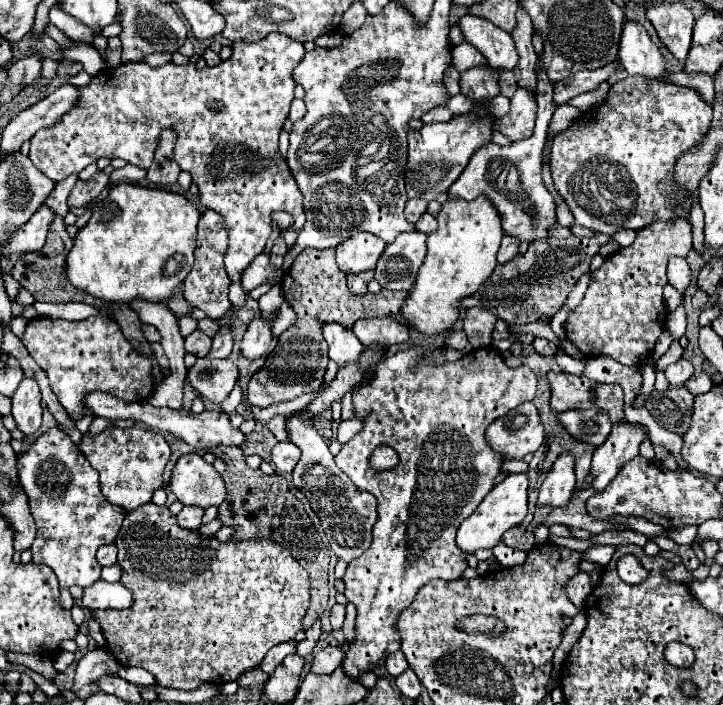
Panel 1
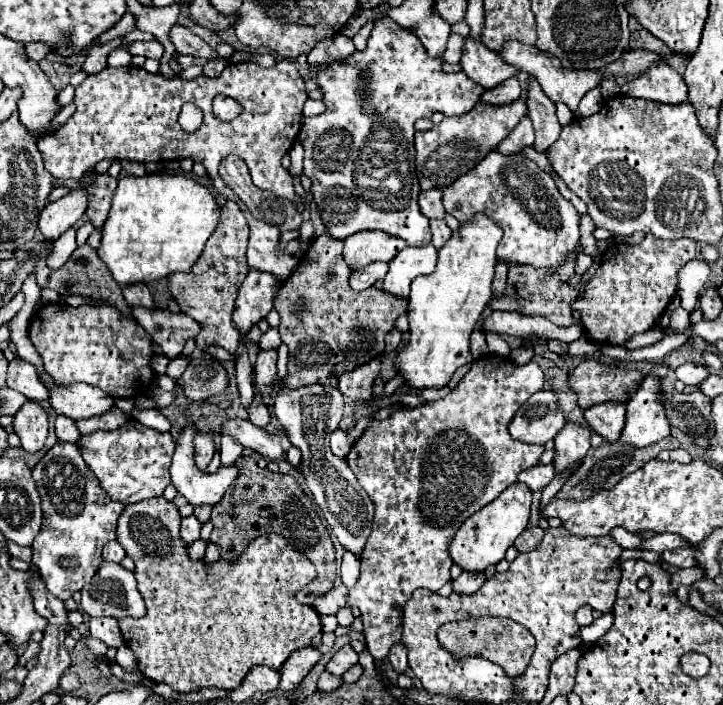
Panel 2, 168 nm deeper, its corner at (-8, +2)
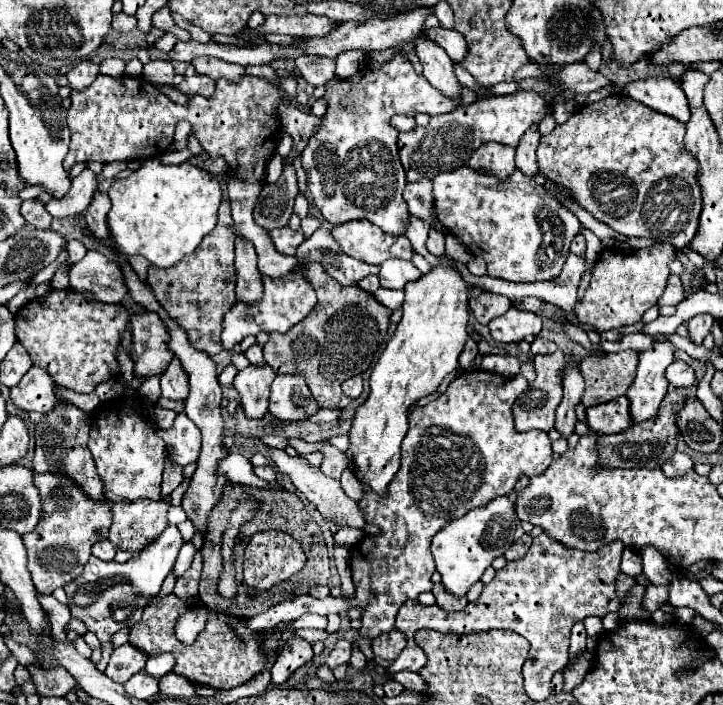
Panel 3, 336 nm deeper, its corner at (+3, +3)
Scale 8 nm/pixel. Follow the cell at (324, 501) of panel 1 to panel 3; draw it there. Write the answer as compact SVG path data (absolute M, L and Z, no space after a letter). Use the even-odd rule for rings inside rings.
M278 375L272 383L268 411L282 423L302 423L310 415L316 415L320 405L300 375Z

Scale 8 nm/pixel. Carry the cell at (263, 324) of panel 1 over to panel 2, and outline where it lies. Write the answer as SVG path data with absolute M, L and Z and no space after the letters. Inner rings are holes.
M259 350L257 362L253 366L253 376L255 376L255 386L257 392L263 398L263 404L271 404L271 386L277 378L277 352L275 350Z

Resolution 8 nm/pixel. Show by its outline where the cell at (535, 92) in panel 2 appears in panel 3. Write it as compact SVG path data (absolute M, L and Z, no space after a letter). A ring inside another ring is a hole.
M534 123L524 137L520 139L518 147L516 147L516 167L520 167L522 173L528 173L530 177L534 177L538 173L538 165L536 165L536 147L540 141L540 131L538 131L538 123Z

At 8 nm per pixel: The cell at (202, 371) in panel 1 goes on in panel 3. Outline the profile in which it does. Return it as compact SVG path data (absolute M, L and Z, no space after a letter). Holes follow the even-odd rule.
M172 359L168 369L162 375L162 397L174 399L174 401L184 401L190 393L188 387L188 373L184 371L180 359Z

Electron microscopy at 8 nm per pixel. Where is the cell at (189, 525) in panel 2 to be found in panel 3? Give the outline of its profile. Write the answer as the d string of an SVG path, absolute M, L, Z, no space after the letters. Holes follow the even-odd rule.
M168 525L164 533L154 541L154 545L140 553L140 557L132 557L126 563L100 561L98 557L90 557L84 573L76 581L68 583L68 587L64 587L72 617L84 621L88 631L96 633L96 637L102 643L102 661L98 663L100 671L106 669L106 663L114 649L110 643L110 635L124 627L132 627L136 621L140 621L148 597L160 593L162 581L172 571L182 545L184 541L178 527Z

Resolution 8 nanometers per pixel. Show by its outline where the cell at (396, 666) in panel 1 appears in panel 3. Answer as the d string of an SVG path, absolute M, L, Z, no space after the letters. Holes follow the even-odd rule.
M392 629L390 633L382 633L380 637L376 637L372 641L372 651L376 657L380 657L384 661L394 661L400 655L400 651L404 649L404 645L406 645L404 635L398 629Z

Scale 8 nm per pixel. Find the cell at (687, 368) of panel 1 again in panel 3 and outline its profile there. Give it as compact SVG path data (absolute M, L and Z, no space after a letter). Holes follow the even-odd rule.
M674 361L668 369L666 369L666 379L674 385L674 387L690 387L696 383L696 373L690 365L686 365L684 361Z

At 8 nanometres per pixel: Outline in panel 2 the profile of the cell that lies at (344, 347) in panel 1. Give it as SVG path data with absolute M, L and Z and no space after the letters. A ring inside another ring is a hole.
M379 358L365 366L359 366L351 374L343 374L339 380L339 392L353 400L369 400L373 396L373 382L379 376Z

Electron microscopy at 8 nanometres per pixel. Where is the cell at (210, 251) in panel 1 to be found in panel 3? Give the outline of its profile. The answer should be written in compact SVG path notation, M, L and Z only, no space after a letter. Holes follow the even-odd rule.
M222 201L218 211L218 225L202 239L202 243L196 247L194 253L178 261L174 267L156 269L154 265L150 265L148 269L148 285L154 291L156 301L170 315L170 319L184 329L190 345L198 351L208 353L210 357L222 351L222 341L220 341L222 319L236 301L234 299L234 285L236 285L234 241L236 241L236 231L230 217L230 203Z

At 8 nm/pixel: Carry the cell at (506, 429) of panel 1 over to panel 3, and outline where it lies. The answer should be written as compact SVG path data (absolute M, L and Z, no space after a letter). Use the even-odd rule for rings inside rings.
M556 351L550 355L536 355L534 357L534 369L538 373L536 381L516 399L514 403L514 429L524 433L524 431L550 431L554 427L554 411L562 401L562 385L558 379L558 373L564 369L564 353Z

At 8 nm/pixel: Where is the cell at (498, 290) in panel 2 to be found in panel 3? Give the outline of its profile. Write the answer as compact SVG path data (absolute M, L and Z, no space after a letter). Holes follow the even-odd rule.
M482 291L478 297L474 297L470 301L470 309L474 313L474 317L486 325L492 317L504 315L510 309L510 299L504 295L496 295L490 291Z

